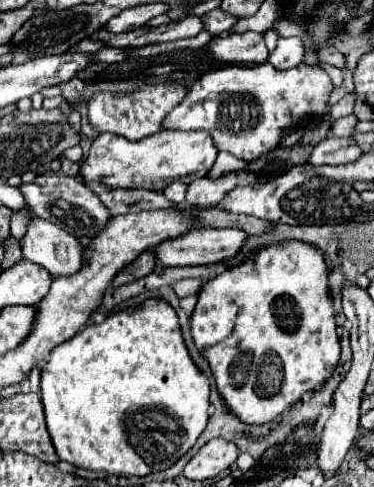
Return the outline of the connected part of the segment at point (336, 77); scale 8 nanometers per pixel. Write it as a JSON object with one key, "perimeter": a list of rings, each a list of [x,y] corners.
{"perimeter":[[[321,61],[318,62],[318,66],[328,73],[334,86],[340,86],[343,83],[342,70]]]}

